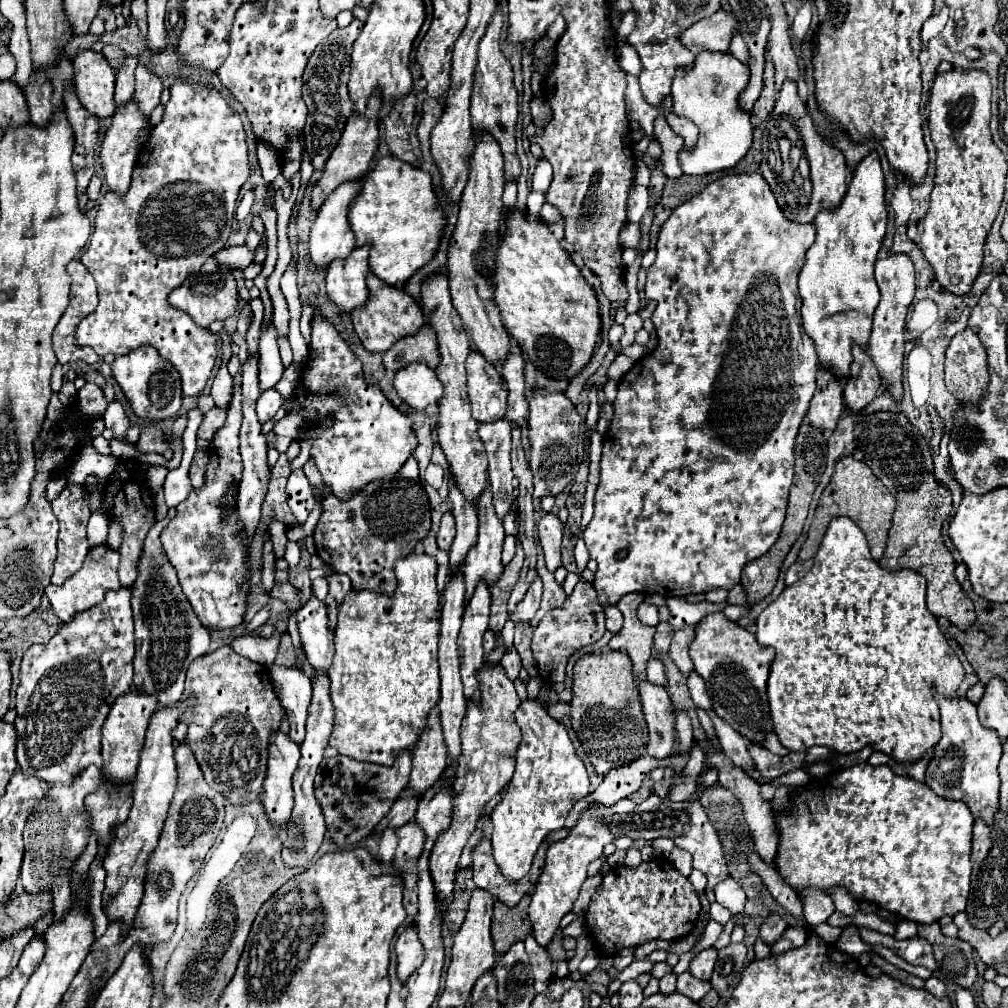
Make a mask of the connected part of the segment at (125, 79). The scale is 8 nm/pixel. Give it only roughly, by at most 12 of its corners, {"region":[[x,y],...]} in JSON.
{"region":[[126,58],[116,78],[116,108],[134,94],[136,58]]}

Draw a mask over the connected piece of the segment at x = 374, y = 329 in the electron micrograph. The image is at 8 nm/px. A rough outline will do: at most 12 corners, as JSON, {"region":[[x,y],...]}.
{"region":[[370,274],[352,312],[366,350],[386,352],[424,326],[420,304]]}

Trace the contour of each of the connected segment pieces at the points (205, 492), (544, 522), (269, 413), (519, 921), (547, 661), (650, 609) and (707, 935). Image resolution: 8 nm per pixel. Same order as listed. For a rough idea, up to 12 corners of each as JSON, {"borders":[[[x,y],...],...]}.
{"borders":[[[242,394],[214,434],[206,482],[160,534],[210,630],[246,612],[248,552],[220,496],[240,480]],[[552,512],[538,522],[546,568],[560,566],[564,524]],[[276,388],[264,390],[256,402],[260,422],[272,416],[284,404]],[[530,894],[514,908],[496,900],[492,942],[504,954],[532,932]],[[580,576],[534,630],[540,676],[562,682],[570,654],[600,640],[604,610]],[[642,602],[638,606],[638,618],[648,624],[656,626],[658,608],[652,604]],[[714,920],[708,922],[704,930],[704,940],[700,950],[712,946],[718,940],[722,926]]]}

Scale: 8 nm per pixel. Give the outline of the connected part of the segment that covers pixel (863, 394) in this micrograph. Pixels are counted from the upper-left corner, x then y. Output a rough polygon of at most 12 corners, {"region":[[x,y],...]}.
{"region":[[852,346],[844,402],[860,412],[880,386],[866,348]]}

